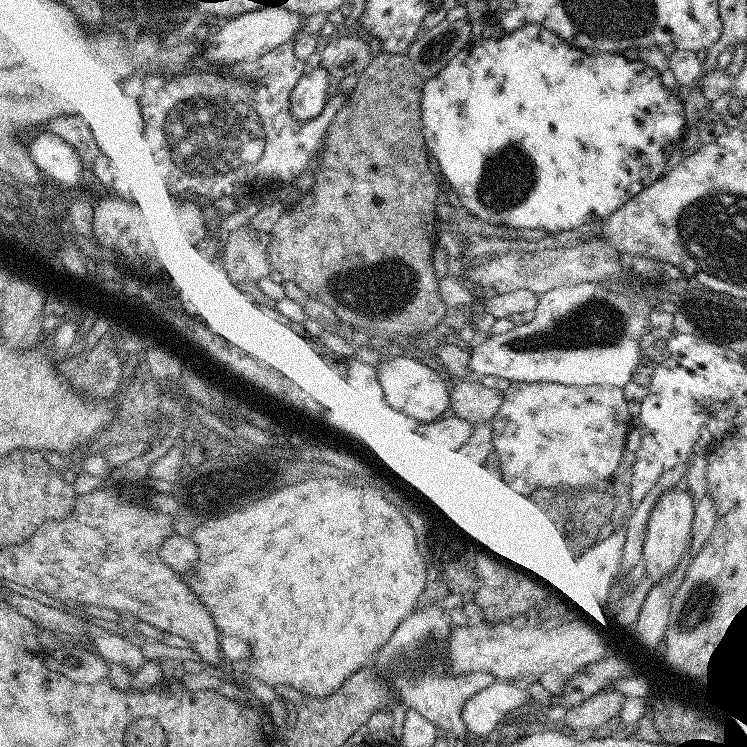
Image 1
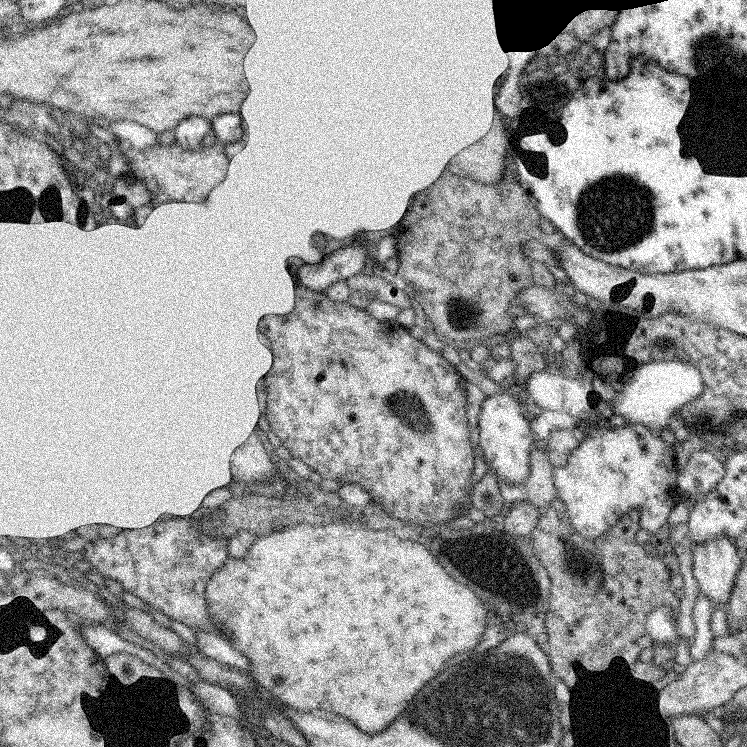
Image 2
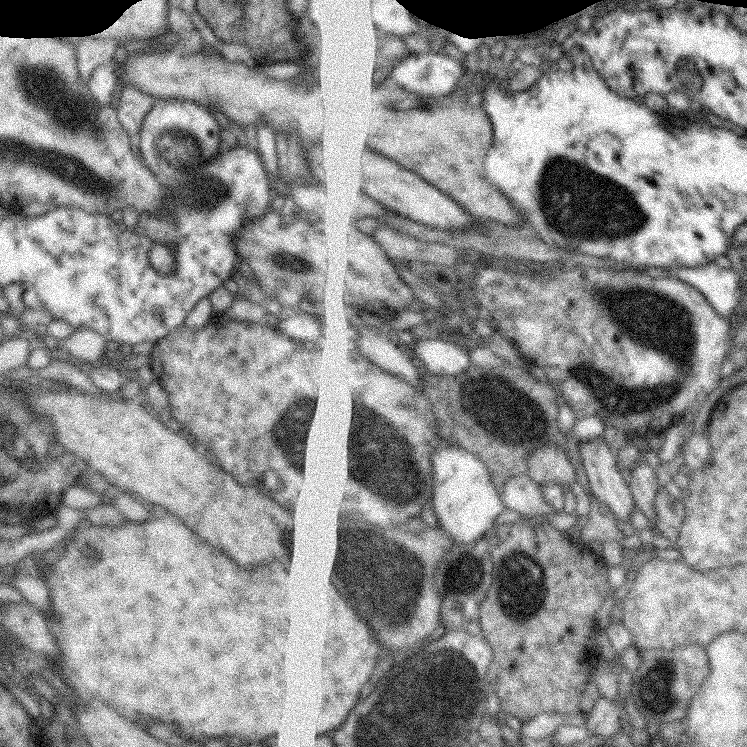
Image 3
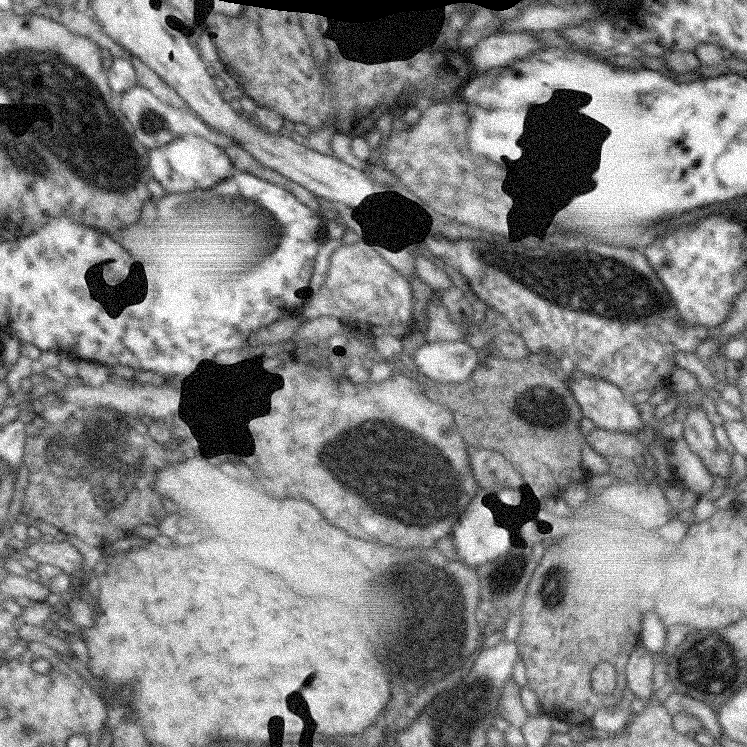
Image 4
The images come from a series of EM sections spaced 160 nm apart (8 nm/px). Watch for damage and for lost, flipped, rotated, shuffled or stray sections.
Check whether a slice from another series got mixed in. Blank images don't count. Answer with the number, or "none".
none

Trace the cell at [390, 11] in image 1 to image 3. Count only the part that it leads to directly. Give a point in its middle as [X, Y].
[433, 75]

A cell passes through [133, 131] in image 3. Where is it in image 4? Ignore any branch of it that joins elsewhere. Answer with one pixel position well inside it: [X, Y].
[154, 122]

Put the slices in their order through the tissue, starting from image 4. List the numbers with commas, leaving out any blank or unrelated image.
4, 3, 2, 1

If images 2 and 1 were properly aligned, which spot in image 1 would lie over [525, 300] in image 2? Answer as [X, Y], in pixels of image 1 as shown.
[423, 277]

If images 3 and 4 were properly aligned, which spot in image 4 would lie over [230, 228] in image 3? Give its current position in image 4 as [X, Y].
[278, 258]

